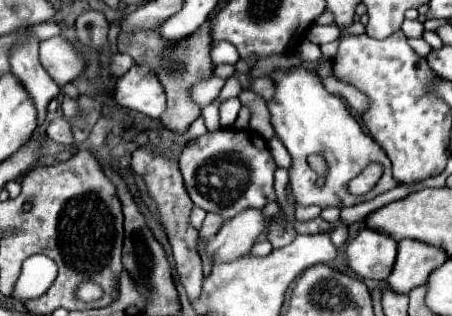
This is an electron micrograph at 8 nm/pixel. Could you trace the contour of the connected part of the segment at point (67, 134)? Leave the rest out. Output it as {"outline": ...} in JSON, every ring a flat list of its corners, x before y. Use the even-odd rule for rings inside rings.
{"outline":[[65,118,51,120,49,126,47,126,47,136,53,142,65,146,65,148,71,148,73,146,73,134,71,134,71,128,69,128,69,124,67,124]]}

